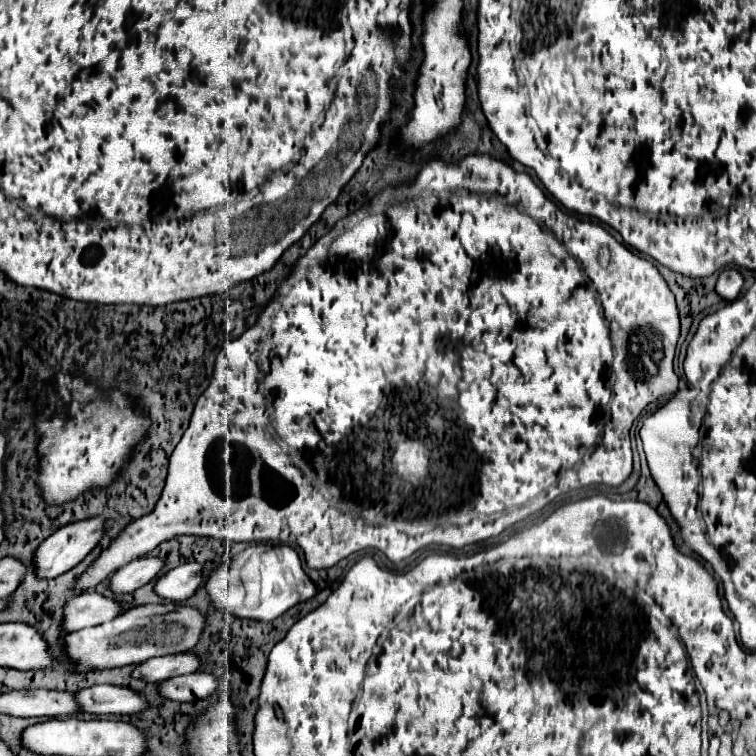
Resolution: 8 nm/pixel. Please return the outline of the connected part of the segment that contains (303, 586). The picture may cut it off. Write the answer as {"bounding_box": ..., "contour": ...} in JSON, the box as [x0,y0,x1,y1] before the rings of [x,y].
{"bounding_box":[203,543,317,621],"contour":[[[261,543],[261,545],[253,545],[247,547],[241,553],[231,553],[225,557],[225,561],[221,565],[217,565],[205,579],[203,589],[207,591],[209,603],[211,607],[225,611],[227,615],[235,615],[239,619],[253,619],[253,621],[273,621],[279,615],[283,615],[287,609],[291,609],[293,605],[311,599],[317,593],[315,583],[305,575],[303,567],[301,567],[301,559],[297,555],[297,551],[285,543]]]}

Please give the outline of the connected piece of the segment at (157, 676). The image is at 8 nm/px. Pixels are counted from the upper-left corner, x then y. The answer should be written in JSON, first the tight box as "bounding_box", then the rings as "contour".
{"bounding_box":[131,653,199,683],"contour":[[[179,653],[179,655],[163,655],[163,657],[149,659],[137,665],[131,677],[141,679],[145,683],[159,683],[167,677],[187,675],[197,669],[199,669],[199,659],[191,657],[191,653]]]}

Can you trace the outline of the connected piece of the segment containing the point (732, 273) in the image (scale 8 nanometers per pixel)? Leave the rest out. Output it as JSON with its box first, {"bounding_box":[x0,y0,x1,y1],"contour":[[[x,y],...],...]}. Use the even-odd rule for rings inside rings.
{"bounding_box":[715,269,743,301],"contour":[[[725,269],[719,273],[719,279],[715,283],[715,291],[721,299],[725,301],[733,301],[735,297],[739,297],[739,291],[743,287],[743,277],[737,269]]]}

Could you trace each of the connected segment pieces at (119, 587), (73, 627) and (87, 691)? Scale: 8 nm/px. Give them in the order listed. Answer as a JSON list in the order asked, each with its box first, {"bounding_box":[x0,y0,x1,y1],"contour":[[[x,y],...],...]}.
[{"bounding_box":[107,557,165,593],"contour":[[[155,557],[135,559],[129,565],[125,565],[123,569],[115,571],[107,579],[107,587],[113,593],[133,593],[135,589],[143,587],[153,577],[157,577],[157,573],[163,569],[163,565],[165,563],[161,559],[155,559]]]},{"bounding_box":[61,591,123,633],"contour":[[[85,591],[65,603],[61,629],[65,633],[71,633],[85,627],[101,625],[105,621],[111,621],[119,613],[123,613],[123,609],[113,599],[107,599],[95,591]]]},{"bounding_box":[75,685,147,715],"contour":[[[91,685],[79,689],[75,691],[75,703],[79,705],[81,713],[95,713],[95,715],[101,713],[125,715],[125,713],[137,713],[147,707],[143,695],[139,695],[133,689],[115,685]]]}]

